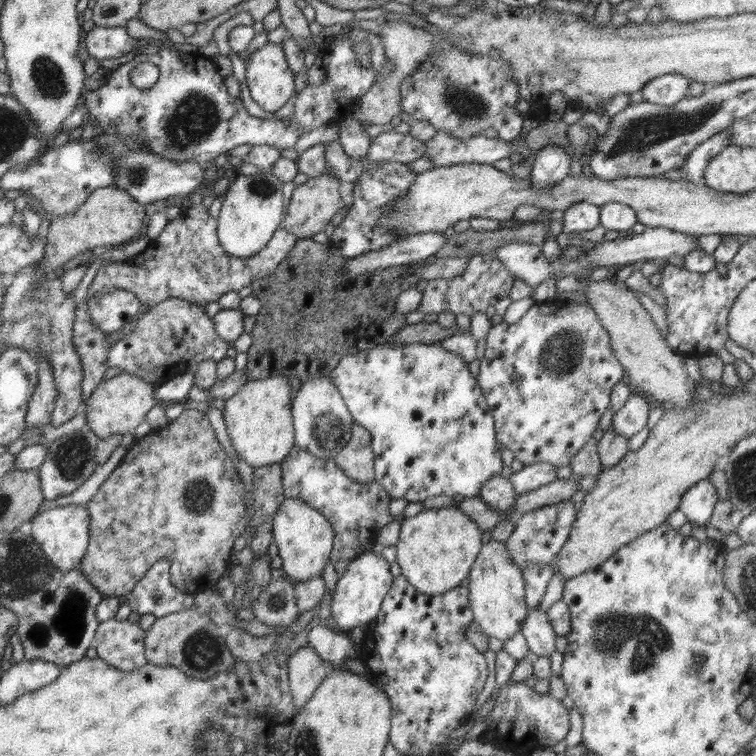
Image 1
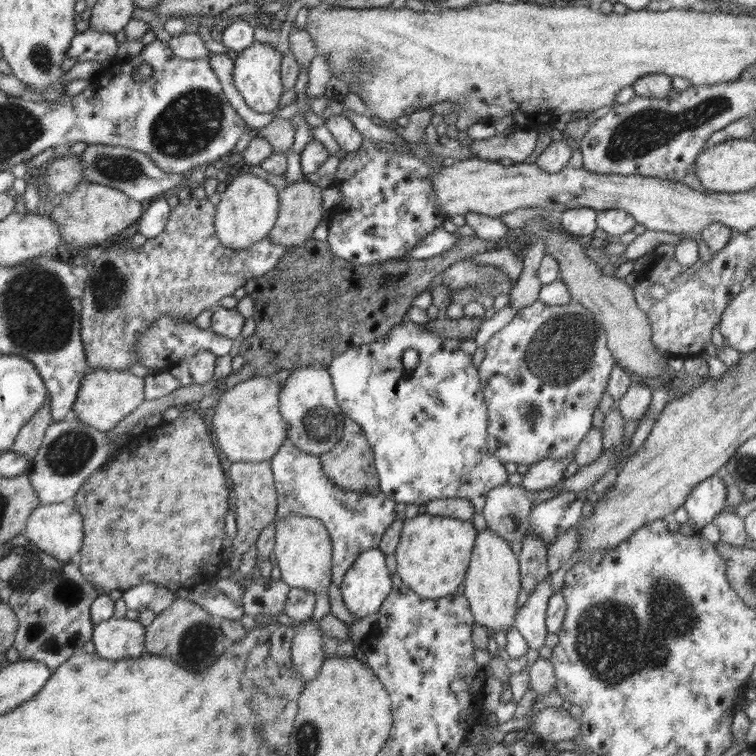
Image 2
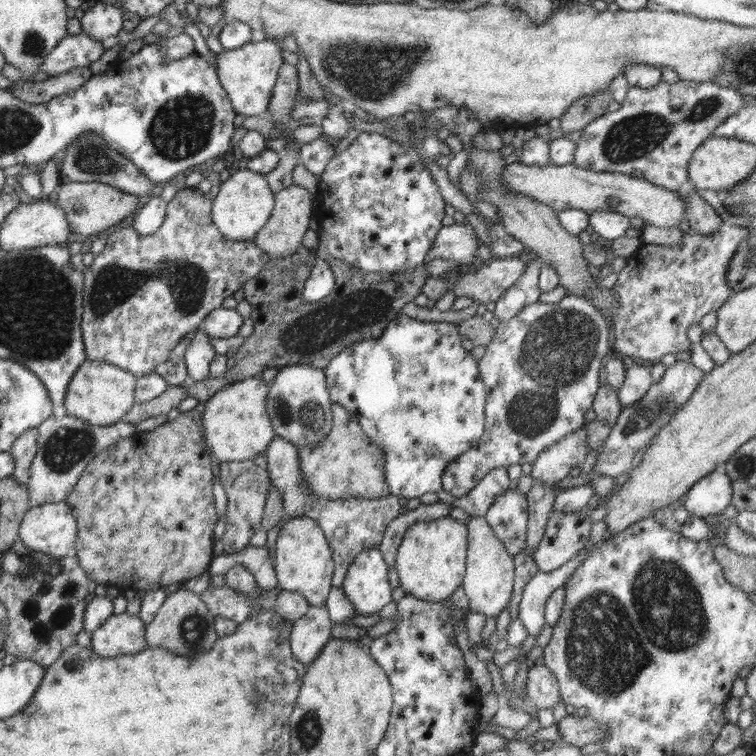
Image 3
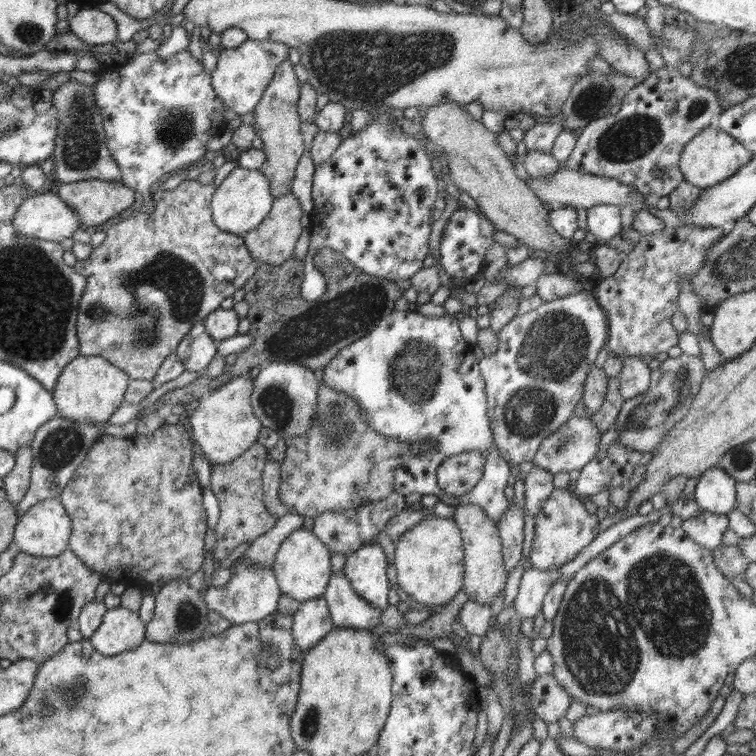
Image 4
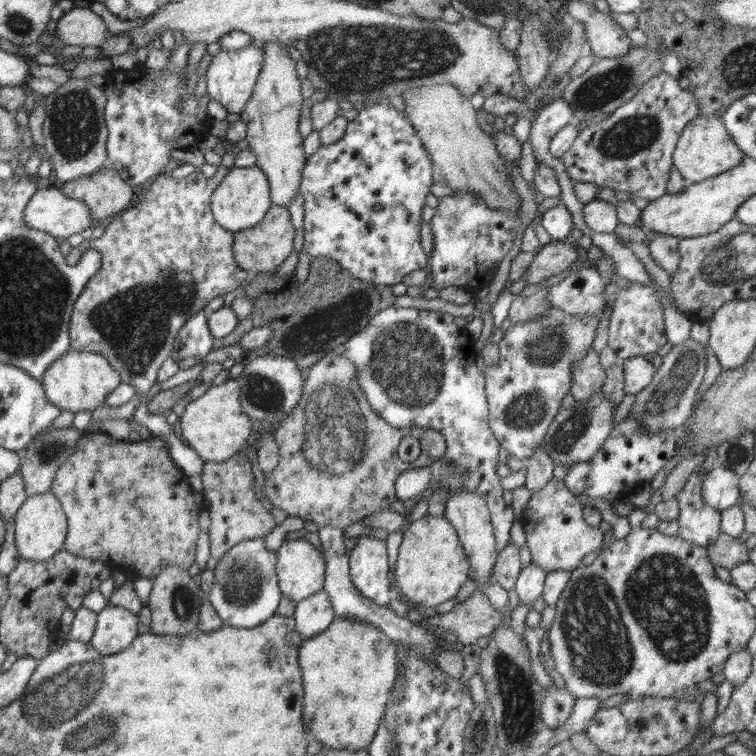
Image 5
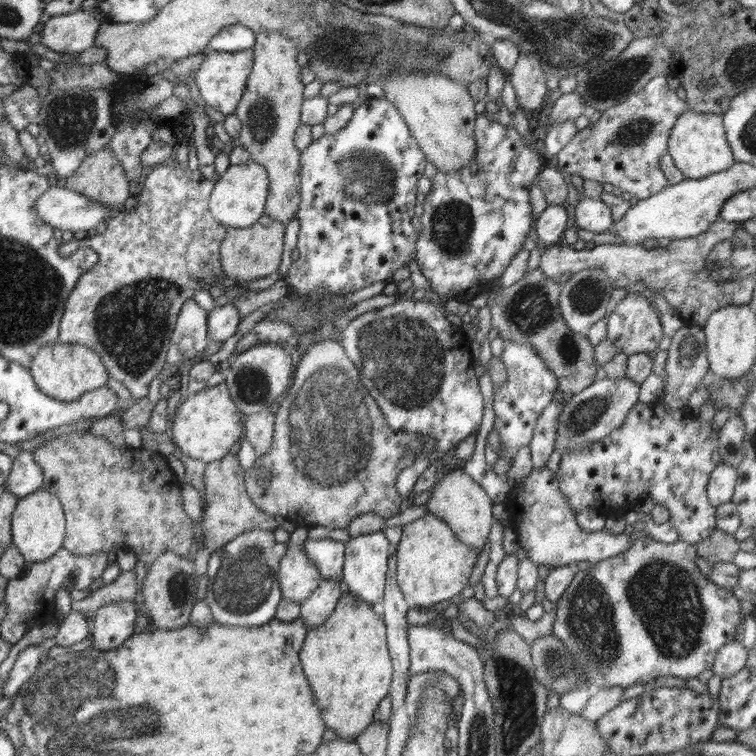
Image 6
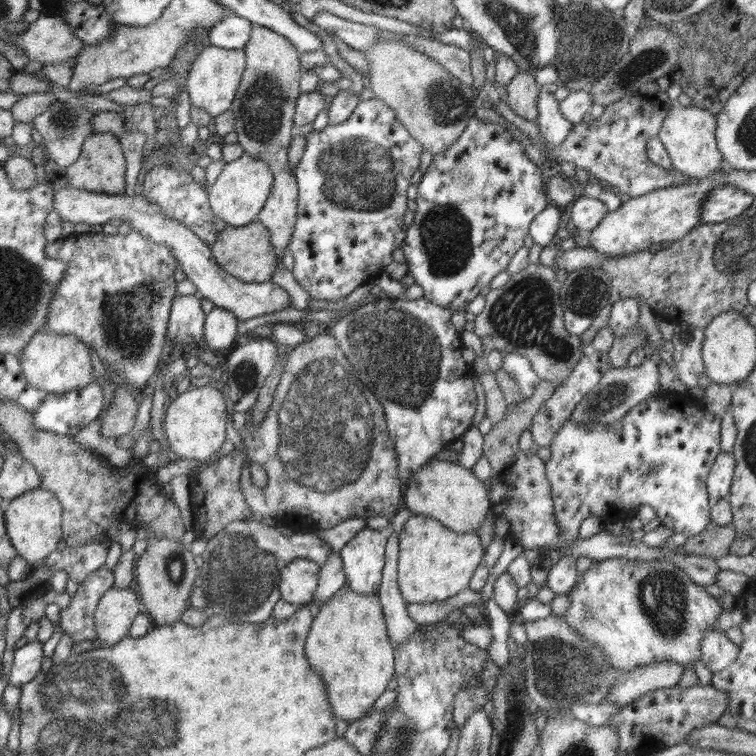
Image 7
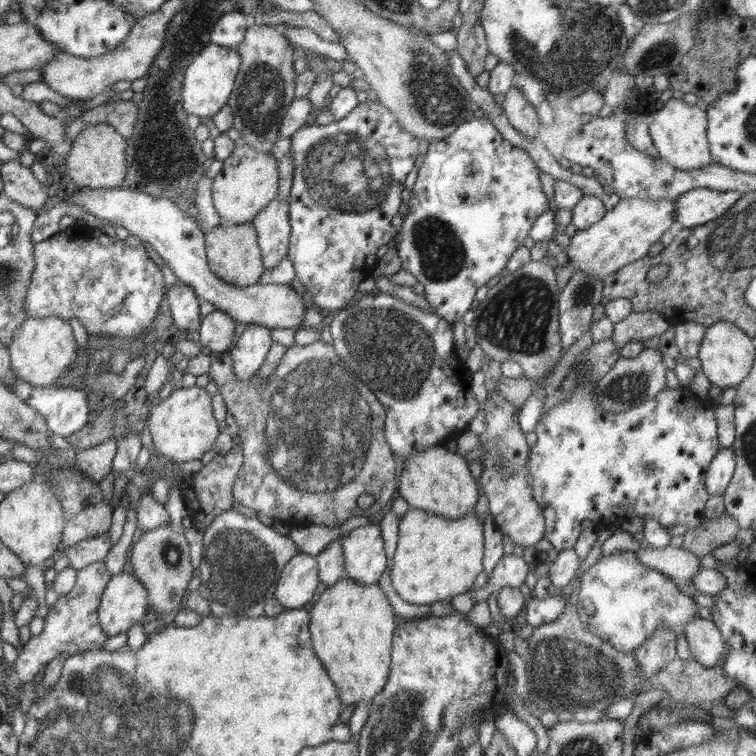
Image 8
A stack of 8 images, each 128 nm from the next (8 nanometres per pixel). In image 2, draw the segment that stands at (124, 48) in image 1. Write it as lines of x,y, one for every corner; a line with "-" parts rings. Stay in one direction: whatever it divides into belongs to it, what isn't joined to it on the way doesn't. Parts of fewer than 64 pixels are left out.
92,28
76,33
68,48
67,58
98,63
115,58
119,49
115,35

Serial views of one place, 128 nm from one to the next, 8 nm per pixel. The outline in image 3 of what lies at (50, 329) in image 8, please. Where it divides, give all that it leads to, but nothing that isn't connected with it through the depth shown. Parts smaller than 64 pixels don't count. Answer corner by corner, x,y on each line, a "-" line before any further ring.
87,358
76,369
69,382
63,402
66,414
94,426
110,426
122,420
136,402
134,391
137,379
127,370
122,370
104,361
93,361

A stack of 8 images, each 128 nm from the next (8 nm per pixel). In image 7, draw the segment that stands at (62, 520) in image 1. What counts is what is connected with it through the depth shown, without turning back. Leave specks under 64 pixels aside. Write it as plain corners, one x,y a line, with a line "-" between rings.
40,487
27,490
7,501
3,513
10,543
16,549
16,553
30,565
35,566
44,561
57,549
63,534
61,524
63,508
53,492

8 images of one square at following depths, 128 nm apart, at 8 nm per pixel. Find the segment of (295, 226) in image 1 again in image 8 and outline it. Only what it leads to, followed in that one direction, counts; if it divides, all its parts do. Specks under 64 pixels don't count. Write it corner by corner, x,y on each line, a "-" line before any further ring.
251,222
241,225
223,223
205,232
207,263
211,271
234,286
258,283
266,268
257,238
256,229

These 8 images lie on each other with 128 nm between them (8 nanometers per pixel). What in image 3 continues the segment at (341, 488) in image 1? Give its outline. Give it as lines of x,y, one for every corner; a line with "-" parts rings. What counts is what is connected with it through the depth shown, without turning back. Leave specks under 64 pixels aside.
276,435
264,452
267,456
267,469
271,484
282,493
284,514
297,516
303,513
306,517
316,521
332,550
332,559
335,565
332,584
336,588
341,588
348,566
352,564
354,558
364,550
378,548
390,521
402,513
402,505
398,503
399,498
394,495
378,499
350,497
332,500
331,498
321,498
311,492
311,488
303,476
296,446

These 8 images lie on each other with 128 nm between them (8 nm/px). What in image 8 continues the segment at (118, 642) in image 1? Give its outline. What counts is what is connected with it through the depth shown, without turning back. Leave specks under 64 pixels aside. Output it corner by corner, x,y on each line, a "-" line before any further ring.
127,573
112,575
98,606
100,626
109,637
127,632
130,626
147,618
147,592
136,576

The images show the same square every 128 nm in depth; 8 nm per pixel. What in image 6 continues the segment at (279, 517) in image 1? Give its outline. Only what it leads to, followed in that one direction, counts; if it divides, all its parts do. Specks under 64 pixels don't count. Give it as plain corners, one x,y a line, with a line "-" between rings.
297,527
290,536
286,555
279,563
279,585
283,598
296,603
307,600
322,581
321,573
304,553
308,529

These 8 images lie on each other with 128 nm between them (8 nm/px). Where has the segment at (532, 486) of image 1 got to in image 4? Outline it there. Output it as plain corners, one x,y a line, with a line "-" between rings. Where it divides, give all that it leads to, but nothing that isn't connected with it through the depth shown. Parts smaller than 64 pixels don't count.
574,413
564,425
544,438
532,461
538,466
549,470
553,475
559,472
580,470
583,466
586,466
599,451
598,443
601,437
601,432
595,427
590,415
592,414
576,415

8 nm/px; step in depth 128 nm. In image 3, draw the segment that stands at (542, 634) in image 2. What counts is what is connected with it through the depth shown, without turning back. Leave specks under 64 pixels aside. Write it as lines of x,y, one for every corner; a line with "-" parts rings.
588,550
579,551
572,560
551,572
538,572
532,576
522,590
522,600
518,604
518,620
530,636
540,634
545,621
545,605
554,590
565,586
566,581
578,564
588,557

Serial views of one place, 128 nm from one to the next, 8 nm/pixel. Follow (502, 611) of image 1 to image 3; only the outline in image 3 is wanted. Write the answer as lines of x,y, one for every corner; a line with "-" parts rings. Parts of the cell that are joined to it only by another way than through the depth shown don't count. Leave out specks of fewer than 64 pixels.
471,516
465,526
468,529
468,550
462,586
470,601
469,611
482,613
487,619
496,619
511,602
515,564
484,517

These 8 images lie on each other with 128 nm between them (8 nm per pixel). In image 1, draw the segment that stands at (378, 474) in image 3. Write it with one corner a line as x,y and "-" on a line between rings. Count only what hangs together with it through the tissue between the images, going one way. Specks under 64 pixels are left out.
354,423
347,445
333,458
338,468
356,482
375,480
375,458
371,442
370,432

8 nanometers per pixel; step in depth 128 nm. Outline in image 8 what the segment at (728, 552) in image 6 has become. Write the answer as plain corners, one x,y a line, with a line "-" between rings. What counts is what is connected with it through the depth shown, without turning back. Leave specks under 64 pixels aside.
724,513
715,519
705,519
700,526
688,529
681,548
698,556
712,554
714,549
736,541
739,525
730,515

